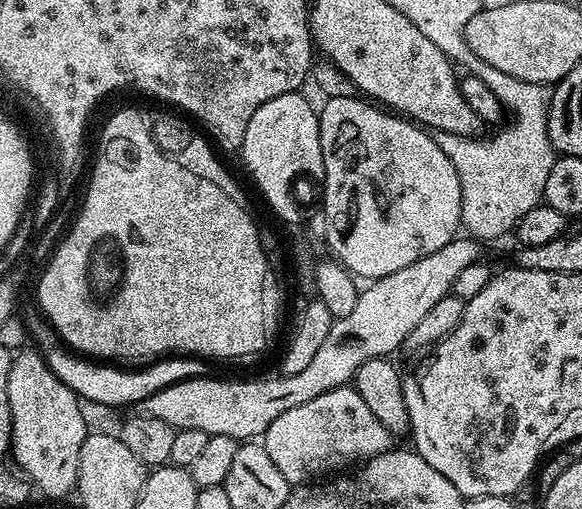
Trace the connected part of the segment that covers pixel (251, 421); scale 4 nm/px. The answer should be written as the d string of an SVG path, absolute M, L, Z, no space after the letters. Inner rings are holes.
M454 237L450 243L443 245L443 249L435 249L435 253L427 253L427 257L419 257L411 265L403 265L403 269L395 269L395 273L387 273L387 277L372 280L369 287L358 294L355 305L347 317L334 319L331 333L323 340L323 346L315 352L315 357L303 369L303 373L283 375L274 374L274 379L209 379L198 377L184 379L178 383L167 385L155 393L142 399L139 407L142 412L151 417L159 417L159 421L167 421L177 431L183 429L203 429L203 433L211 435L226 435L238 441L253 441L264 436L266 429L275 421L275 417L283 417L287 409L295 409L295 405L303 405L336 387L352 384L359 365L369 359L384 359L392 356L406 346L411 329L423 321L423 317L438 301L443 301L445 295L453 290L455 277L467 269L467 265L478 262L482 258L482 244L472 237Z

